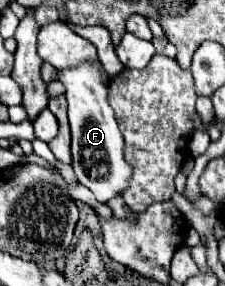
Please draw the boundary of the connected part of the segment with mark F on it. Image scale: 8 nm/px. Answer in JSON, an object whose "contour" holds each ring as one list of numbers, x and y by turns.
{"contour":[[83,61,71,69,59,69,57,81,63,83,65,99,69,105,67,113,71,125,73,171,79,183,91,189,97,201,105,203,127,189,131,165,123,157,123,135,107,101,107,85,103,85,103,77,99,77,99,73,99,65,87,65,87,61]]}

